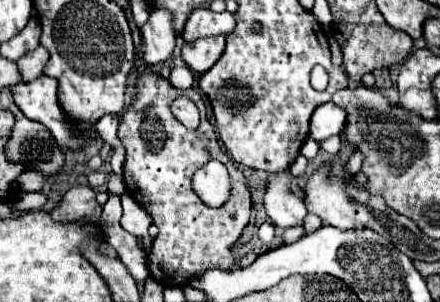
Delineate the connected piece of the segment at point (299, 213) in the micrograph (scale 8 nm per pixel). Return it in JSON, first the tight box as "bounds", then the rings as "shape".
{"bounds":[264,173,308,231],"shape":[[[278,173],[270,177],[266,185],[264,205],[266,205],[266,213],[272,219],[272,223],[280,227],[282,231],[292,229],[292,227],[302,227],[308,215],[304,201],[290,193],[288,173]]]}

